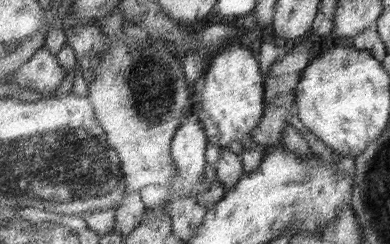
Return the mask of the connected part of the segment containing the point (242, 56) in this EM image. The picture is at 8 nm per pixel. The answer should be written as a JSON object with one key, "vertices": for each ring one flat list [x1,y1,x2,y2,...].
{"vertices":[[230,45,226,53,222,49,222,53,212,59,210,69,203,73,201,100,193,100,189,114,194,113,200,117,209,143,225,149,234,141,251,137,260,125,266,107,264,81,267,74,262,73,258,57,240,45]]}

